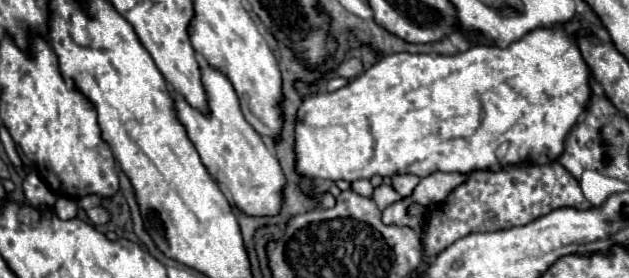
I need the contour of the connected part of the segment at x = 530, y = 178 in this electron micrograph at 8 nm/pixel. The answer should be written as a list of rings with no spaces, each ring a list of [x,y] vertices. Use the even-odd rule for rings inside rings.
[[[557,161],[551,165],[513,165],[501,171],[473,171],[469,181],[459,185],[435,211],[431,211],[425,227],[423,249],[425,257],[433,259],[457,239],[469,233],[483,233],[493,229],[511,229],[527,225],[559,207],[589,209],[591,203],[583,197],[577,179]]]

